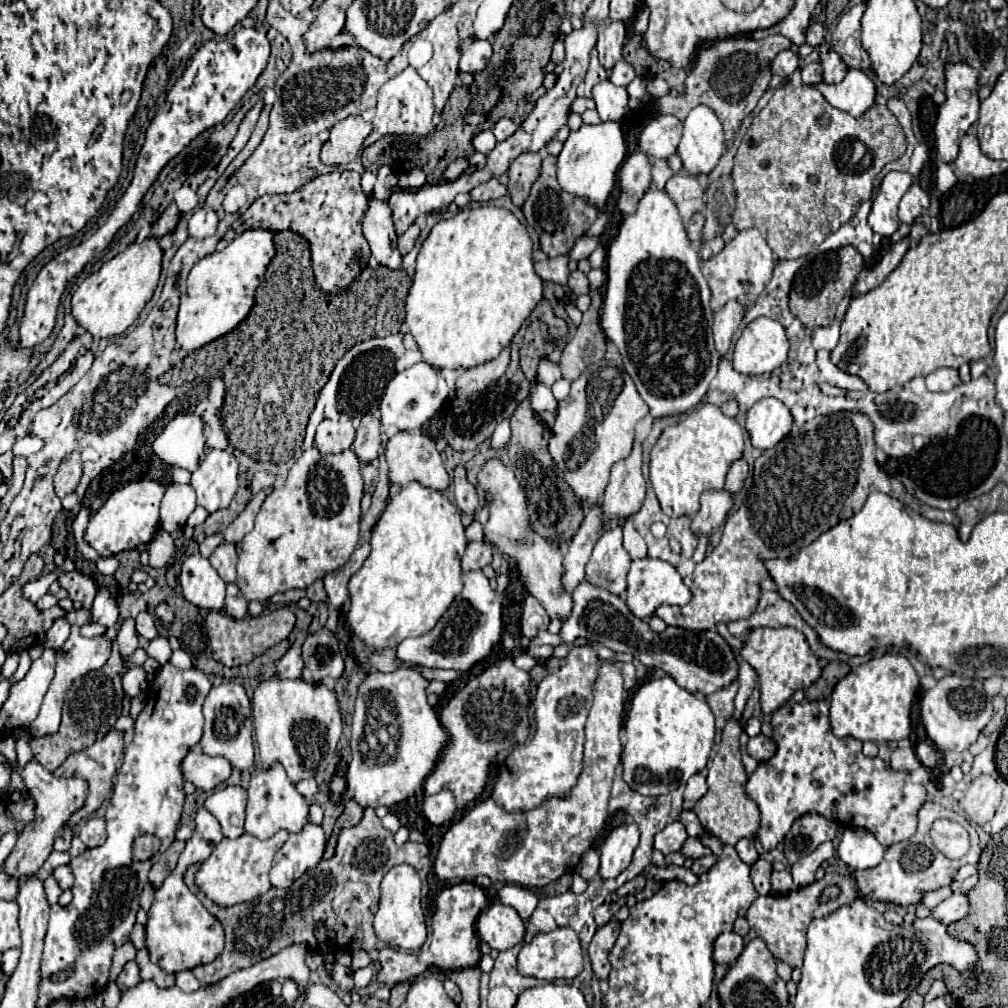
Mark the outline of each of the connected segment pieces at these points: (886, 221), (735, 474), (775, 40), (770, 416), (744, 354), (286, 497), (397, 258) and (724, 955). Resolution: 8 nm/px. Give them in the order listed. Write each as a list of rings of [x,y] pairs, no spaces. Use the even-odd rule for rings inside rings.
[[[889,171],[879,187],[879,193],[873,201],[871,213],[869,213],[869,225],[875,233],[883,237],[891,237],[897,227],[897,205],[903,193],[913,185],[913,175],[907,171]]]
[[[739,459],[739,461],[735,461],[735,463],[731,465],[723,489],[725,489],[727,493],[735,495],[735,493],[739,493],[739,491],[743,489],[745,479],[747,479],[747,463],[745,463],[745,459]]]
[[[769,35],[761,41],[755,41],[751,37],[717,39],[697,51],[693,69],[685,79],[683,97],[681,95],[677,95],[677,97],[667,95],[667,97],[655,99],[655,103],[659,105],[661,113],[675,115],[681,121],[695,105],[707,105],[709,109],[715,111],[715,115],[723,123],[727,147],[731,147],[733,137],[739,131],[741,121],[755,109],[757,101],[761,99],[761,95],[769,87],[771,63],[773,63],[775,55],[783,49],[789,49],[789,47],[791,47],[791,43],[787,43],[787,39],[783,39],[783,35]]]
[[[775,397],[759,399],[749,411],[745,419],[745,429],[751,435],[751,443],[757,449],[771,449],[779,439],[783,439],[791,431],[793,419],[783,401]]]
[[[759,317],[751,321],[735,343],[733,367],[745,375],[763,375],[787,361],[789,341],[779,321]]]
[[[315,447],[303,451],[285,483],[263,501],[255,527],[237,545],[237,587],[245,599],[255,599],[267,607],[275,593],[305,589],[343,567],[359,543],[361,497],[361,463],[351,449],[327,457],[319,455]]]
[[[369,199],[369,209],[363,221],[363,235],[371,247],[371,255],[385,267],[401,267],[401,253],[397,249],[397,233],[387,203]]]
[[[733,931],[721,933],[713,943],[713,961],[729,967],[741,955],[741,951],[743,951],[741,935],[737,935]]]

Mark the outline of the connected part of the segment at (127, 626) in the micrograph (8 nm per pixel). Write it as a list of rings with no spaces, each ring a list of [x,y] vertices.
[[[133,619],[123,621],[123,625],[117,633],[117,643],[119,643],[119,651],[121,651],[123,659],[127,659],[137,649],[137,631],[135,631]]]

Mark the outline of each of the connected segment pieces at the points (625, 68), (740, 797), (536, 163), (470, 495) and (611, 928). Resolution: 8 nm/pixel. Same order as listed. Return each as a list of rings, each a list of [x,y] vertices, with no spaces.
[[[619,61],[619,63],[613,67],[611,75],[609,75],[609,81],[611,81],[613,85],[623,85],[623,87],[627,87],[633,79],[635,79],[635,71],[633,71],[633,67],[631,67],[627,61]]]
[[[729,719],[723,735],[721,735],[721,743],[719,743],[719,751],[715,751],[713,761],[709,763],[709,775],[707,775],[707,785],[709,791],[697,801],[697,805],[693,807],[693,811],[697,813],[703,829],[717,837],[723,845],[735,845],[739,839],[747,837],[753,839],[757,843],[757,829],[759,829],[759,809],[757,805],[747,797],[747,793],[743,791],[743,783],[747,781],[747,773],[745,767],[741,763],[741,751],[739,751],[739,735],[741,735],[741,725],[737,719]]]
[[[523,153],[511,163],[511,167],[507,171],[507,175],[509,175],[507,191],[509,191],[513,205],[521,207],[525,203],[525,199],[529,197],[531,185],[539,177],[539,171],[541,171],[539,153]]]
[[[459,465],[455,467],[455,473],[453,473],[453,485],[455,485],[455,499],[457,499],[457,507],[461,511],[465,511],[467,515],[475,515],[475,509],[479,505],[479,499],[477,499],[477,489],[467,481],[465,477],[465,469]]]
[[[613,917],[607,925],[597,929],[597,933],[593,935],[593,941],[589,945],[589,959],[593,965],[593,973],[599,979],[607,979],[607,975],[609,975],[611,965],[607,963],[607,951],[611,951],[613,943],[619,935],[619,927],[621,927],[621,923]]]

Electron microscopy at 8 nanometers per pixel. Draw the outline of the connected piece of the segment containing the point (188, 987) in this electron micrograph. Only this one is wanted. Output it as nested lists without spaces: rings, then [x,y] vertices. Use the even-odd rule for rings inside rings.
[[[191,971],[175,973],[175,985],[181,987],[183,991],[195,991],[195,987],[201,987],[199,981],[195,979],[195,975],[191,975]]]

